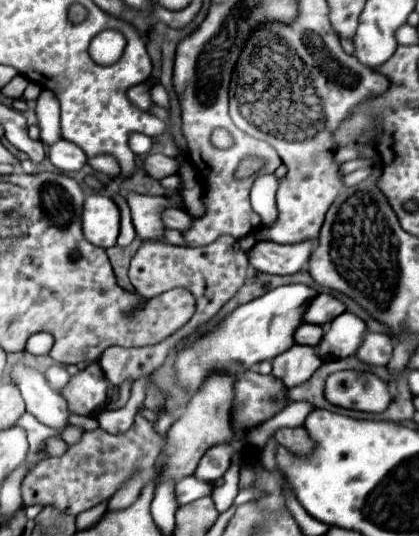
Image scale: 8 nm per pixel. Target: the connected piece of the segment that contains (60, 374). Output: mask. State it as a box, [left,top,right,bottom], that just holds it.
[46,366,70,392]

